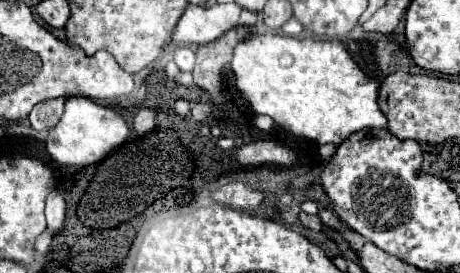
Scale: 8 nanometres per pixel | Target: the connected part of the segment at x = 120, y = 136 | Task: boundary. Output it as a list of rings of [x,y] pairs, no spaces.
[[[73,97],[73,99],[67,99],[65,111],[63,111],[57,127],[49,129],[45,147],[47,147],[49,157],[57,165],[83,169],[87,165],[101,163],[107,155],[117,151],[127,139],[129,139],[129,127],[119,113],[115,113],[109,107],[97,105],[85,97]]]

